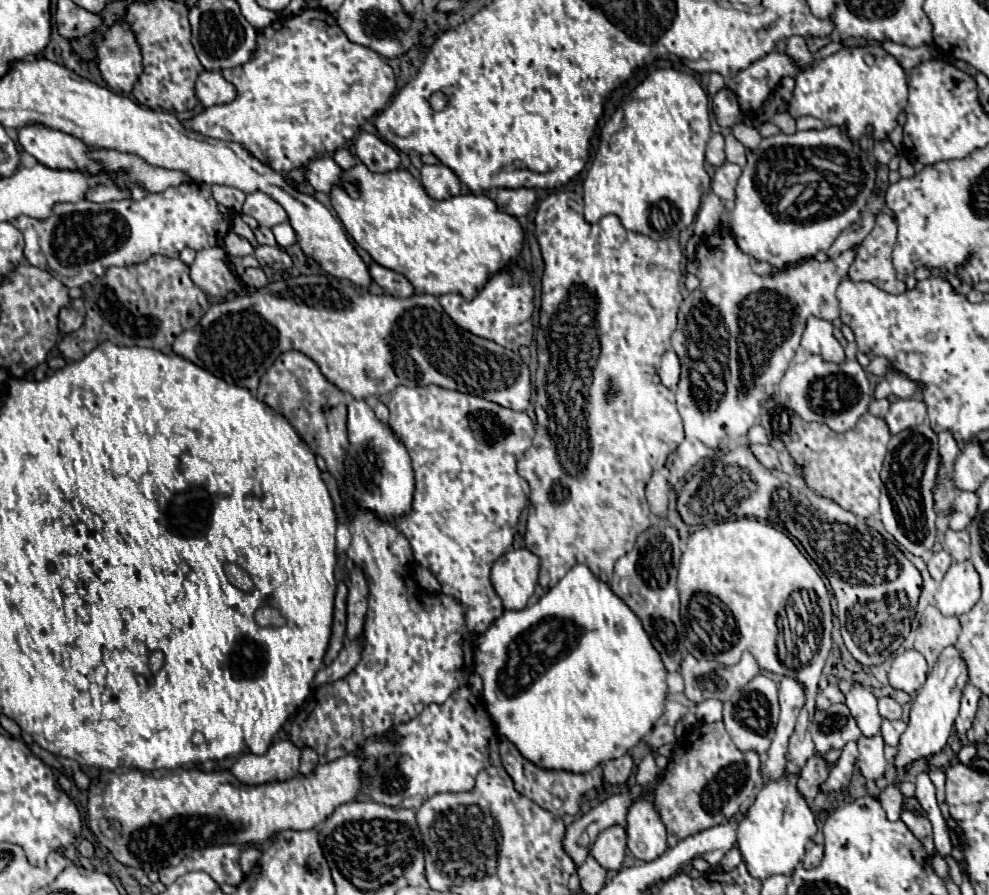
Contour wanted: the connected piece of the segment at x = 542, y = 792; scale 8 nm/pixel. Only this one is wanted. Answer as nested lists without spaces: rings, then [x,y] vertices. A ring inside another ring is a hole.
[[[501,738],[499,750],[501,750],[503,766],[505,766],[507,774],[513,778],[517,792],[521,792],[523,796],[537,802],[541,808],[545,808],[553,814],[559,814],[559,816],[577,814],[583,794],[603,784],[601,766],[597,766],[597,768],[593,768],[591,772],[585,772],[585,774],[573,774],[573,772],[565,772],[565,770],[543,770],[543,768],[537,768],[535,764],[531,764],[529,760],[525,760],[521,756],[521,752],[507,738]]]

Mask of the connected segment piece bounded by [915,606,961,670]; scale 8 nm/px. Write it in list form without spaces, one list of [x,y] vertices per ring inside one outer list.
[[[929,606],[923,616],[921,616],[921,622],[919,622],[919,630],[917,630],[917,638],[915,638],[915,650],[921,652],[929,664],[929,670],[937,664],[937,658],[939,654],[947,648],[947,646],[953,646],[957,636],[961,632],[961,624],[959,624],[959,618],[957,616],[943,616],[935,606]]]

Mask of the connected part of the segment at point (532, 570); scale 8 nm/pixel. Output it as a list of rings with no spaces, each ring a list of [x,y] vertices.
[[[527,548],[509,550],[491,568],[491,582],[505,610],[527,606],[537,586],[539,558]]]

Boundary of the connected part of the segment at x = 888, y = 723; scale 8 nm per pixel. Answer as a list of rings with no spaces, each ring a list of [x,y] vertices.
[[[883,720],[881,734],[883,734],[885,744],[897,744],[899,736],[905,732],[905,728],[907,728],[907,724],[901,720]]]

